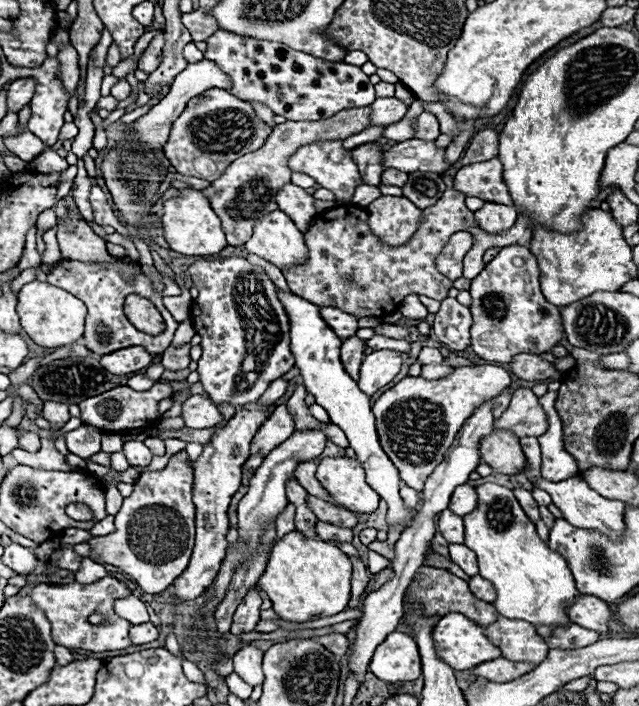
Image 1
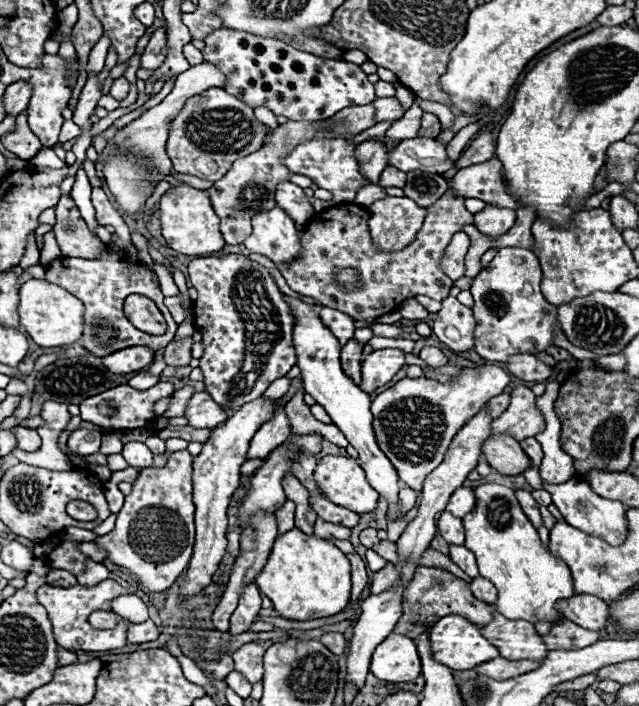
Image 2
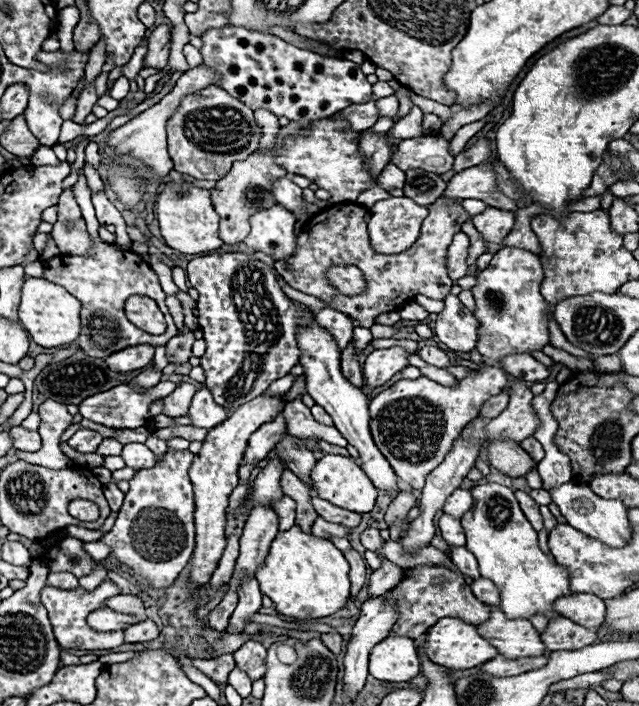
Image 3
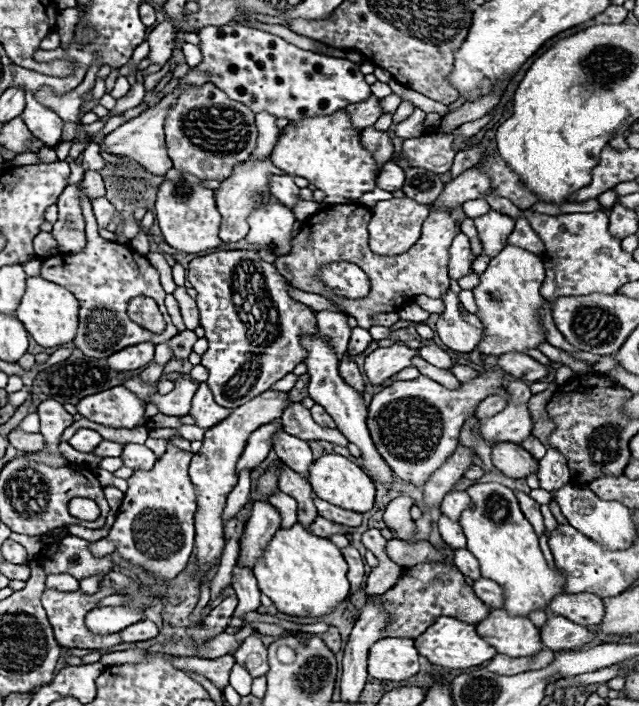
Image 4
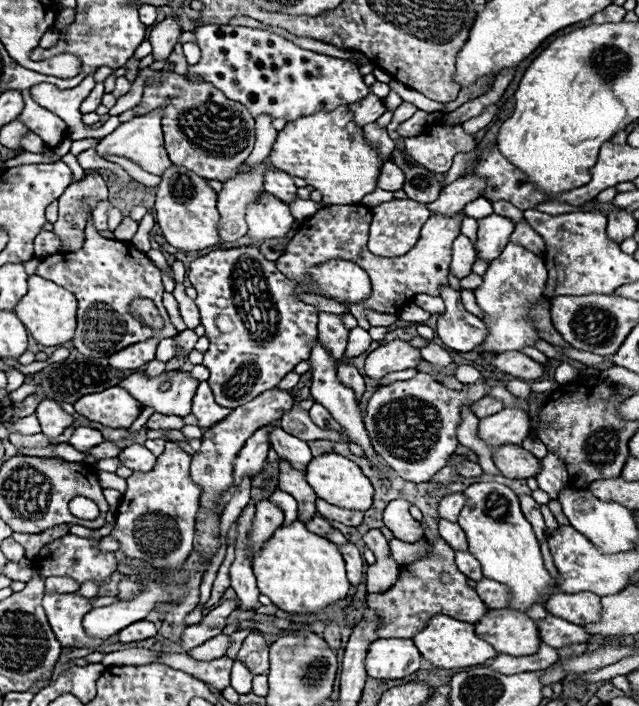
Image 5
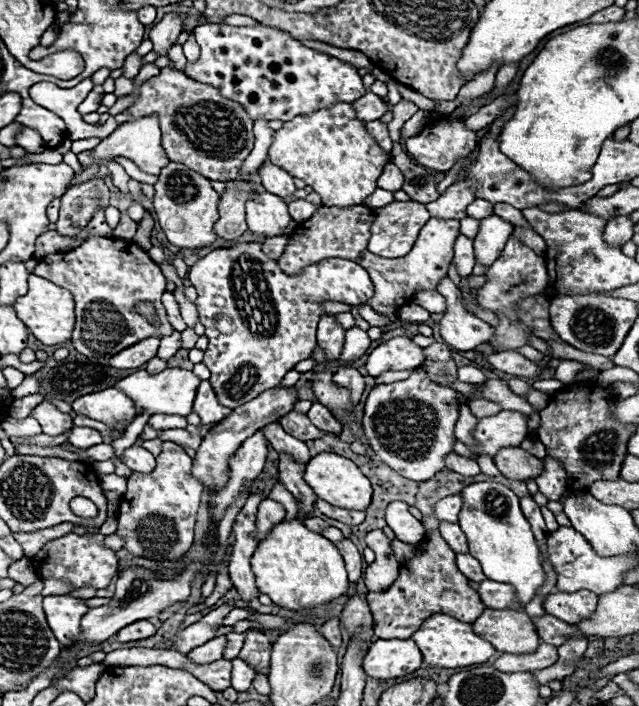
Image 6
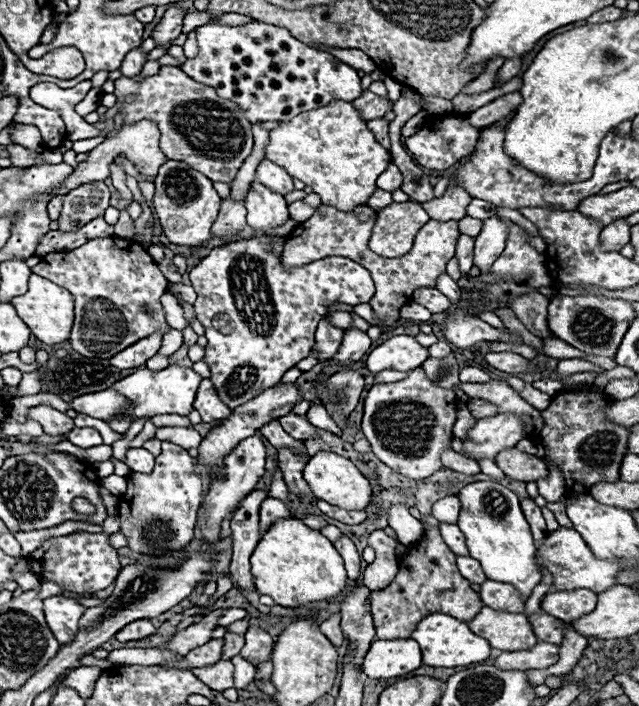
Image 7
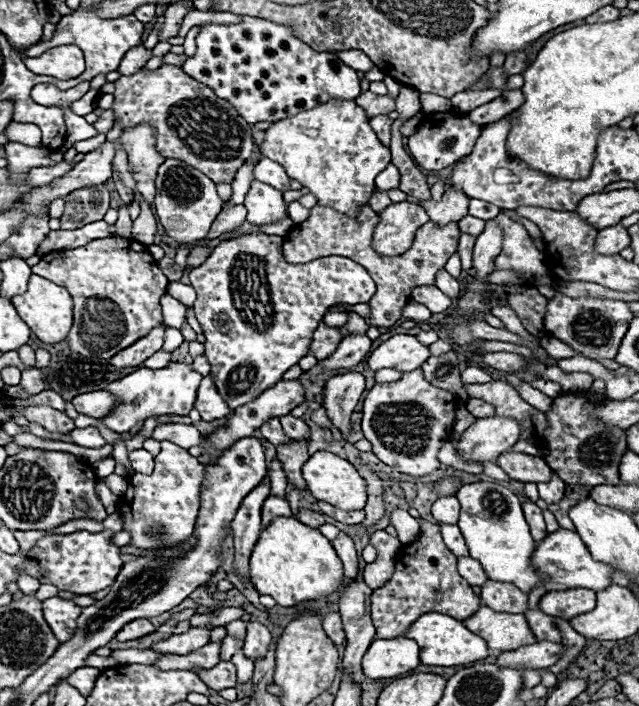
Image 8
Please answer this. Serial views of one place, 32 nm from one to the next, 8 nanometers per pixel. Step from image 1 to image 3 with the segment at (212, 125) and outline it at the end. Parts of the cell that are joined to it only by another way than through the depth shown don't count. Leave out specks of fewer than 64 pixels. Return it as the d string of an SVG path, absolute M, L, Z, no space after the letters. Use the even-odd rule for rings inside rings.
M212 84L180 100L180 106L166 122L166 134L174 170L198 180L222 180L236 160L244 160L256 152L260 140L254 112Z

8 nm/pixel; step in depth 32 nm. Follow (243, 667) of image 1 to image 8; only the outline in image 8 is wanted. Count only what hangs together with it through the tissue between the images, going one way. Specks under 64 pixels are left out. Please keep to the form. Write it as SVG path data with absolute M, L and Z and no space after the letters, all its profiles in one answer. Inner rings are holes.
M248 622L248 636L244 640L244 654L252 660L256 660L256 656L266 654L266 648L272 640L272 634L268 630L268 626L264 626L262 622Z

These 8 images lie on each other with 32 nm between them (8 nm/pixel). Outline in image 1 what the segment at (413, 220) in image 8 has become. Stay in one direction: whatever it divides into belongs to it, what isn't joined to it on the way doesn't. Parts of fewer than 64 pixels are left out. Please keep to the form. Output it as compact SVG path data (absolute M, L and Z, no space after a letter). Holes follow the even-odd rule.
M382 196L368 206L368 212L368 224L374 236L392 248L412 240L422 215L422 210L404 196Z

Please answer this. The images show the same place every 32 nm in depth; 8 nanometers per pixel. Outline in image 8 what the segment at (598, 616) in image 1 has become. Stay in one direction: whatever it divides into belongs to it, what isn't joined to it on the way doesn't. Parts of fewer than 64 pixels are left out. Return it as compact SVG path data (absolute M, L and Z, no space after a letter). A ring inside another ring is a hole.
M586 588L546 592L538 604L538 608L542 612L546 612L550 616L560 616L564 620L590 612L590 610L594 610L594 606L596 606L596 594Z

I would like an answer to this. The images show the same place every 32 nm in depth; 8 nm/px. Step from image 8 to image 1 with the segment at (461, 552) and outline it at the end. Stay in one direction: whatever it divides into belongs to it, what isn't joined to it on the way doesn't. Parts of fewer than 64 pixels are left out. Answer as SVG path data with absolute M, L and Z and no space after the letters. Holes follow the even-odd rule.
M444 510L440 514L438 528L450 544L464 544L464 524L460 516L454 516L450 510Z

